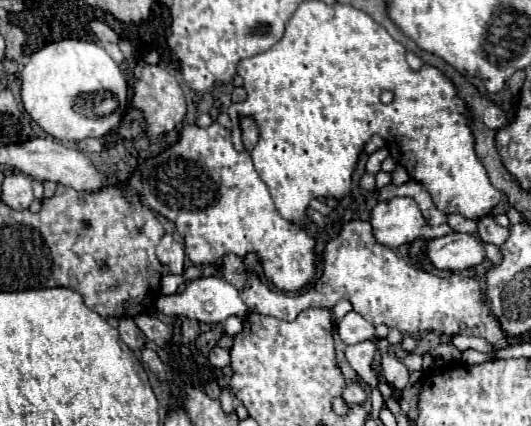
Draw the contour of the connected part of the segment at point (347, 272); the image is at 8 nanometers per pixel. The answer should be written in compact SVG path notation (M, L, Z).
M362 220L348 222L342 232L326 244L322 278L308 290L286 294L260 282L256 276L250 276L248 288L240 292L240 296L252 312L274 316L278 320L294 320L306 308L332 308L340 298L346 298L352 302L354 310L374 326L386 324L388 328L398 328L406 334L432 330L446 336L484 336L490 344L494 344L494 348L504 348L510 340L498 322L488 314L484 294L480 292L480 286L474 278L468 278L460 272L438 278L410 266L388 246L380 244L372 236L370 222Z

